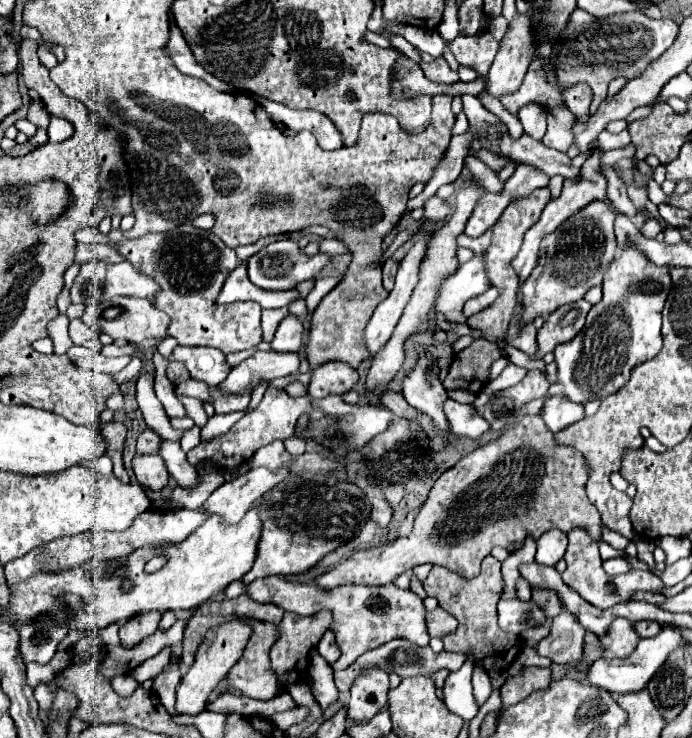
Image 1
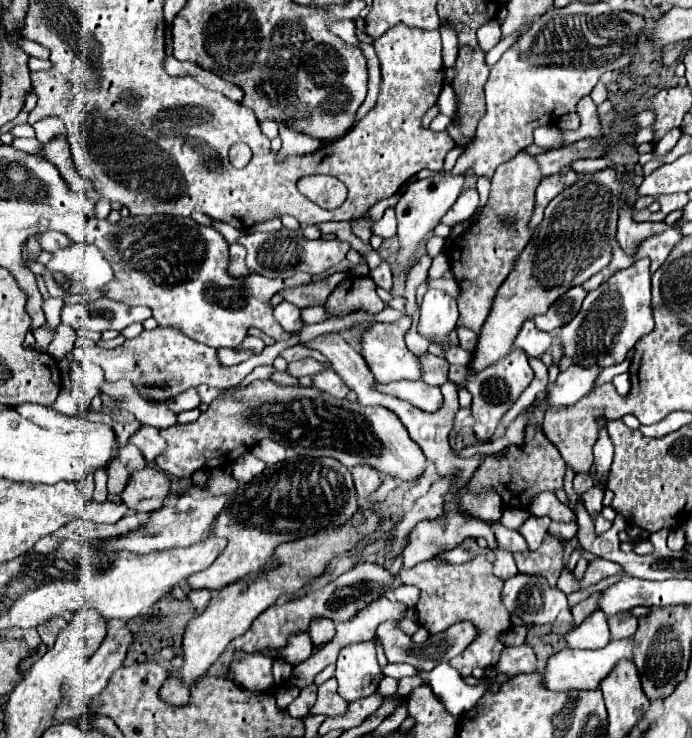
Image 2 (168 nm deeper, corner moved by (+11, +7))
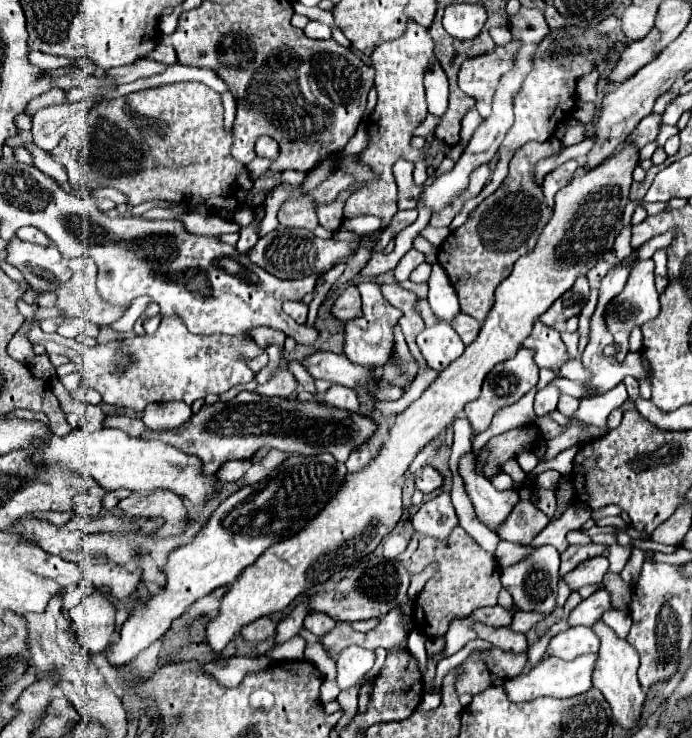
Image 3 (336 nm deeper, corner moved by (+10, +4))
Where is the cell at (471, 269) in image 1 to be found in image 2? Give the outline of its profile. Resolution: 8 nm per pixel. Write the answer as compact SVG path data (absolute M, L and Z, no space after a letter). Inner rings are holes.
M431 289L423 297L417 333L429 343L439 345L451 365L467 365L471 355L449 341L449 333L457 327L458 318L457 301L445 291Z

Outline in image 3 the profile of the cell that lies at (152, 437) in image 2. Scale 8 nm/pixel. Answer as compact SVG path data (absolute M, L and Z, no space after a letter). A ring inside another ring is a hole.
M108 416L104 426L108 428L120 428L132 438L142 438L142 432L146 430L146 424L136 420L136 418L126 418L126 416Z

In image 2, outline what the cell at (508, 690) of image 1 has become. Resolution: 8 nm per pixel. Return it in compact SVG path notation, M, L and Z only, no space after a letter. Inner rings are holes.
M529 645L519 647L505 647L501 661L497 663L497 671L505 673L509 677L515 677L517 673L533 673L535 671L535 653Z

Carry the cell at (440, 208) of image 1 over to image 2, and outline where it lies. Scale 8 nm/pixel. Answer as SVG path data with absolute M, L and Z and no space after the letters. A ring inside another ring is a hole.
M433 173L425 179L417 179L413 181L407 191L401 195L395 211L397 211L397 221L399 221L399 243L401 243L401 251L399 251L399 265L401 267L409 267L411 265L411 255L415 255L421 239L427 239L427 235L431 235L433 227L441 221L441 217L451 209L451 205L457 201L461 189L463 189L463 179L465 173L461 175L453 175L453 173Z

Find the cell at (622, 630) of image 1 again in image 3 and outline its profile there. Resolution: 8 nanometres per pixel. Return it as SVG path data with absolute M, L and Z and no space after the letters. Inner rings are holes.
M590 626L568 628L566 632L554 636L548 644L550 656L562 658L562 660L572 660L588 652L598 652L598 648L600 648L600 640Z

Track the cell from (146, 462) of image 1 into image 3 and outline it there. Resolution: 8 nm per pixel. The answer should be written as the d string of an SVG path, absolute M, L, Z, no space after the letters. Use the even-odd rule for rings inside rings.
M170 490L158 492L132 492L128 498L118 504L126 516L144 516L144 518L164 518L166 524L158 530L156 536L176 536L182 534L182 518L186 518L186 508L182 500Z

